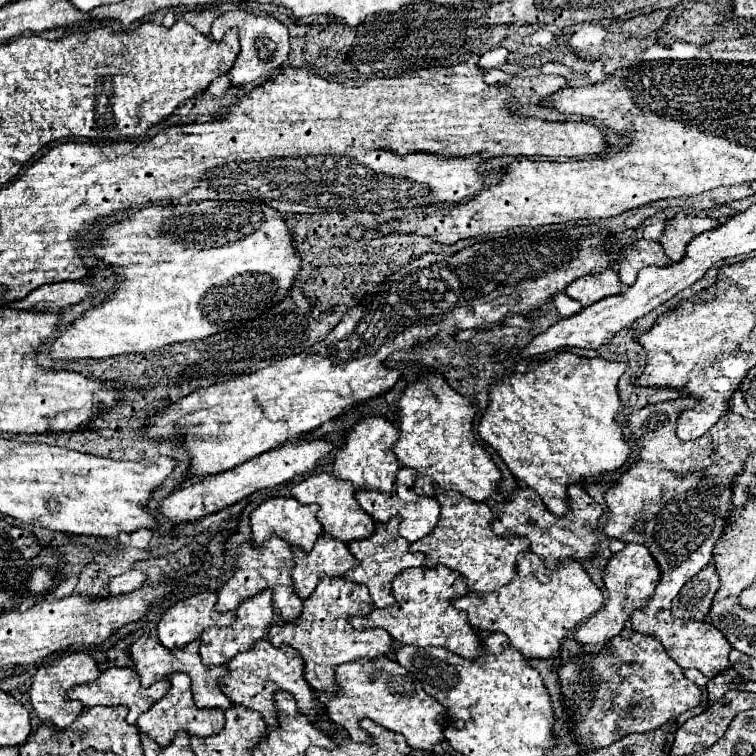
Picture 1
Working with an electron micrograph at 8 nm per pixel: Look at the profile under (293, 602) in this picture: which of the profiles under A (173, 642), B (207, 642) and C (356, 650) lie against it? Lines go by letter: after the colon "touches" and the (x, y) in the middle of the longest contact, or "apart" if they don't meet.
A: touches (219, 610)
B: touches (258, 594)
C: touches (296, 619)

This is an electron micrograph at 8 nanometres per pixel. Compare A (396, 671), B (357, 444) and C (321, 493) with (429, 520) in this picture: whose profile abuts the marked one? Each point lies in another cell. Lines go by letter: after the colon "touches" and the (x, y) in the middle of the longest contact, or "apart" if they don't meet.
A: apart
B: touches (376, 491)
C: touches (364, 510)

